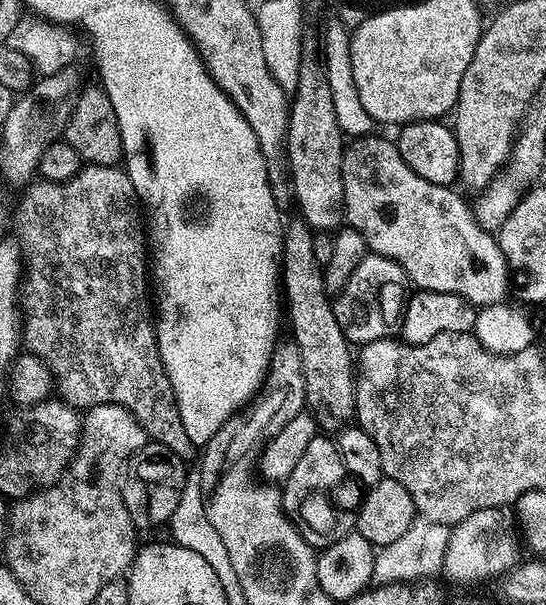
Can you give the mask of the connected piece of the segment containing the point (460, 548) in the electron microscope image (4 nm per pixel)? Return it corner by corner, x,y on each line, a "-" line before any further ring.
499,505
474,511
451,526
446,547
443,576
452,581
492,581
512,572
521,560
522,538
518,532
515,512

